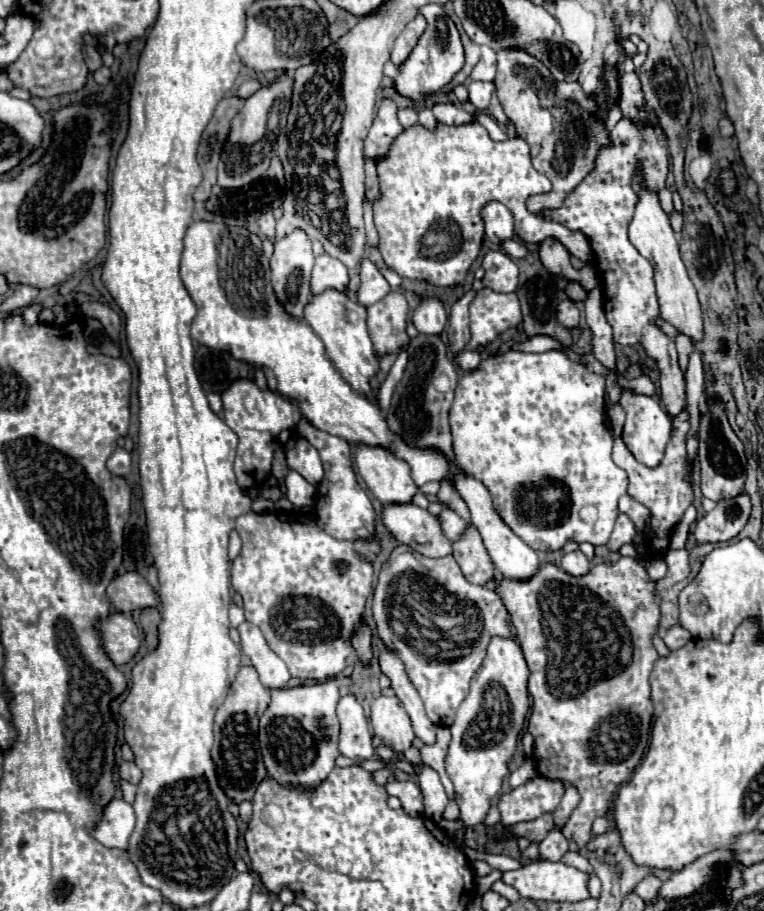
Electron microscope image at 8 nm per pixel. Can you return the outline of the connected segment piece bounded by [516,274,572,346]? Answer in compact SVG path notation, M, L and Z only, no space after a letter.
M536 276L530 278L524 286L516 290L524 316L524 330L528 336L544 334L560 340L570 346L572 334L568 328L558 324L556 306L558 306L558 276Z

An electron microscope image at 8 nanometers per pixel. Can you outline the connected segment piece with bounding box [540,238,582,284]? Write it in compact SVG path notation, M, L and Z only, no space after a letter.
M554 238L540 242L540 260L542 260L544 268L550 270L552 274L564 276L566 280L578 280L582 284L578 272L570 266L568 250L560 242L556 242Z

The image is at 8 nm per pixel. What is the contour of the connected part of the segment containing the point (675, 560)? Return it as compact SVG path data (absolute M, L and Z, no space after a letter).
M668 550L664 556L668 564L668 576L658 582L658 594L666 590L668 586L688 578L690 574L690 560L688 560L688 550Z

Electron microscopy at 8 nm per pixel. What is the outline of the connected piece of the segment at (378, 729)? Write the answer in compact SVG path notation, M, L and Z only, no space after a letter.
M378 696L372 702L372 728L374 734L384 740L394 752L406 752L412 746L414 730L396 696Z

